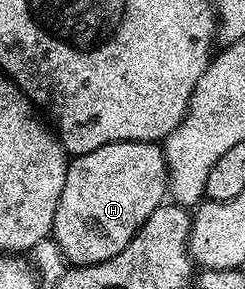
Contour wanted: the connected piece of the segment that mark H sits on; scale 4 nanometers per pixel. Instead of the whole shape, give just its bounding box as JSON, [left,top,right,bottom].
[50,143,168,266]

